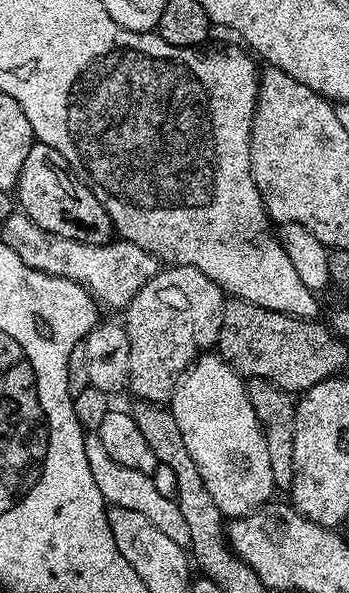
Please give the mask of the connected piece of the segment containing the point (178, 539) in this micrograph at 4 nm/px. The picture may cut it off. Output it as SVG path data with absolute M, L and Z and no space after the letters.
M91 432L84 437L85 456L89 458L89 472L93 472L93 480L97 480L97 488L101 488L101 496L108 507L129 508L132 512L141 512L153 520L153 525L160 532L165 532L173 544L184 548L190 547L189 524L185 524L185 516L181 516L181 508L176 504L174 498L161 496L153 484L150 474L137 472L134 468L125 468L125 464L117 464L109 452L101 445L98 433Z

